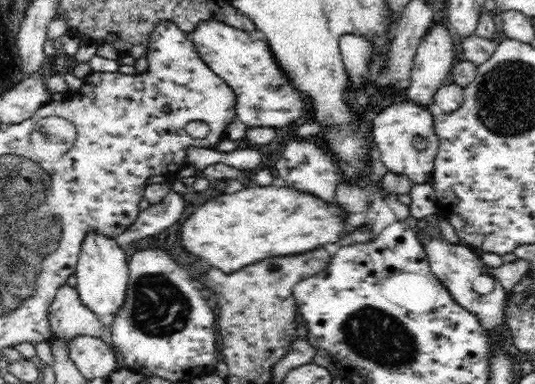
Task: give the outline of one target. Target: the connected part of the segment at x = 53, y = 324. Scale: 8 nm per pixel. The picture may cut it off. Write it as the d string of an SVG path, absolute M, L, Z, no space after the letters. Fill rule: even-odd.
M67 283L61 285L55 293L48 316L51 342L55 342L57 338L70 342L83 335L99 338L113 349L118 365L125 367L123 355L114 346L111 328L105 327L95 313L83 304L76 288Z

